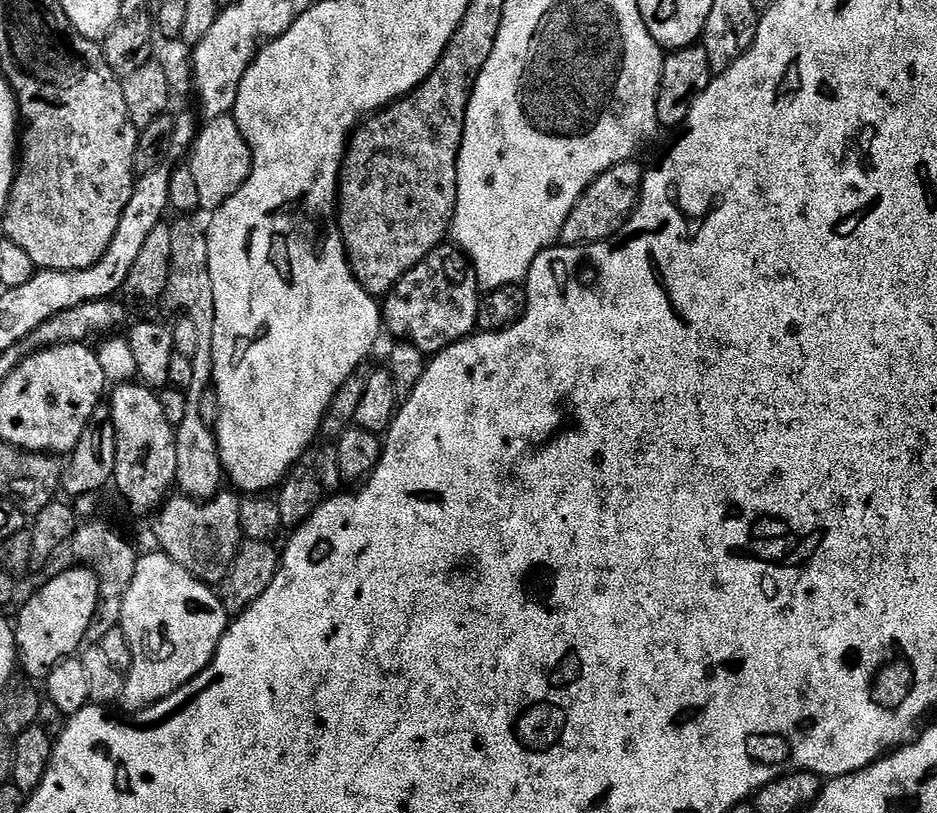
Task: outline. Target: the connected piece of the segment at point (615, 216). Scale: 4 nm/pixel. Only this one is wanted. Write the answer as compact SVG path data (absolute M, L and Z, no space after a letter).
M631 159L606 170L580 195L574 210L570 210L570 218L566 218L566 226L562 226L561 245L580 247L583 244L597 244L609 240L620 230L636 209L640 188L644 184L645 169L639 168L636 163L635 159Z

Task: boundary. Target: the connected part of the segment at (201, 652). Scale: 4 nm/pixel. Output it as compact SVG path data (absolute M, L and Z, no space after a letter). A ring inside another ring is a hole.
M153 550L149 556L141 555L136 562L130 590L126 590L124 595L118 625L126 634L126 642L130 642L130 650L134 653L134 662L126 673L124 692L119 699L119 703L124 704L123 711L128 714L141 712L174 694L181 686L190 683L199 672L206 670L229 623L228 611L209 585L196 580L185 568L178 566L178 562L159 550Z

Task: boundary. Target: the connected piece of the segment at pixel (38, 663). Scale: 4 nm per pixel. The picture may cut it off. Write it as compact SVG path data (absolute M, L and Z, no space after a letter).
M73 566L64 569L53 580L44 580L41 588L29 598L20 612L20 617L14 620L16 633L16 655L19 667L24 668L28 676L47 678L63 660L75 657L81 651L86 630L90 630L90 618L94 618L94 610L98 606L100 597L100 583L90 568Z

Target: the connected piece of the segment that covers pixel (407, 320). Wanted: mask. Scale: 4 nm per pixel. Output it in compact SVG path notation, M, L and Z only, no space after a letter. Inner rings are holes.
M455 246L435 248L414 266L382 300L382 324L400 342L418 346L425 354L441 352L477 331L482 289L467 256Z

